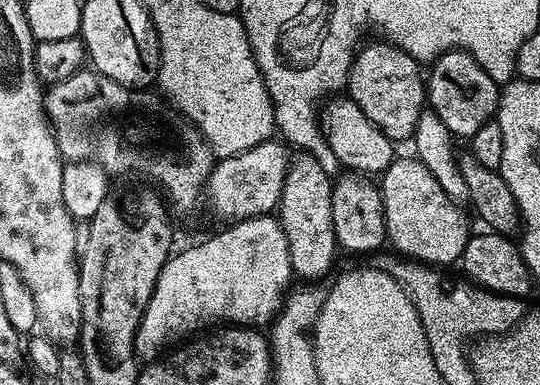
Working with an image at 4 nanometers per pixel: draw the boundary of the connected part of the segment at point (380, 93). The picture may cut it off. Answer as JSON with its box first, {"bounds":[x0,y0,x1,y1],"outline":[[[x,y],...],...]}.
{"bounds":[346,41,426,143],"outline":[[[369,41],[353,60],[346,94],[393,143],[407,143],[418,128],[420,114],[426,109],[426,78],[421,63],[406,52],[390,42],[375,41]]]}

